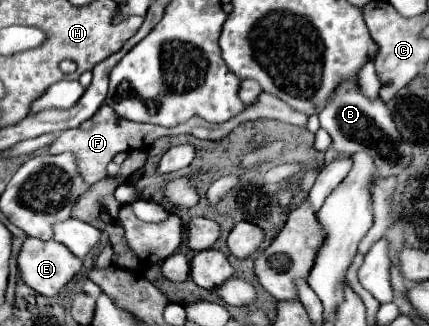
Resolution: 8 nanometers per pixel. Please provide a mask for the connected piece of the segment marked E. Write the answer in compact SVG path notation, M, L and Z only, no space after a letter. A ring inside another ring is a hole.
M26 239L20 255L18 255L18 267L20 267L20 277L26 285L30 285L34 291L40 295L54 297L60 293L62 287L66 287L74 275L80 273L82 269L82 259L76 259L62 243L58 241L40 241L40 239Z

